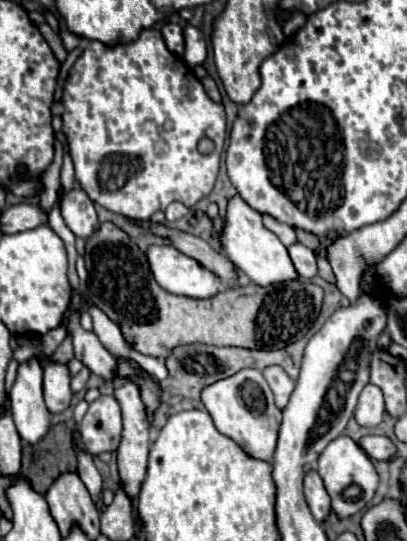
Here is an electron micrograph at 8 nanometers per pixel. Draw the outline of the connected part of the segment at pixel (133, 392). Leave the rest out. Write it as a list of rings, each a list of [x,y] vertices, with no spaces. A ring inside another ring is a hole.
[[[114,378],[114,396],[122,406],[122,416],[124,416],[124,430],[122,430],[122,442],[118,448],[118,468],[120,468],[120,478],[126,488],[126,494],[132,498],[134,506],[138,504],[138,492],[140,484],[146,478],[146,464],[148,464],[148,446],[150,446],[150,424],[146,418],[146,408],[140,400],[140,388],[126,380],[126,378]]]

